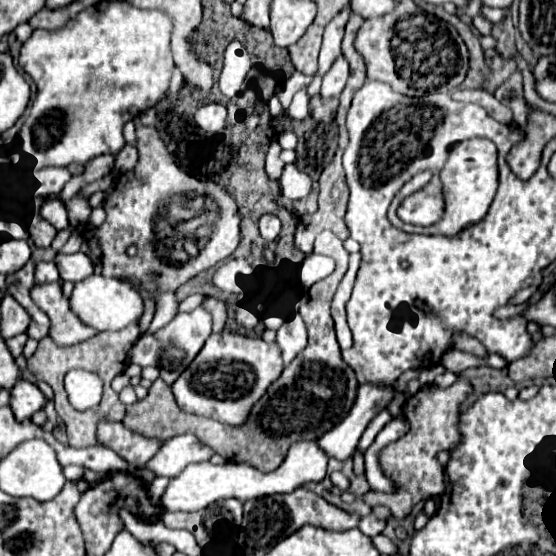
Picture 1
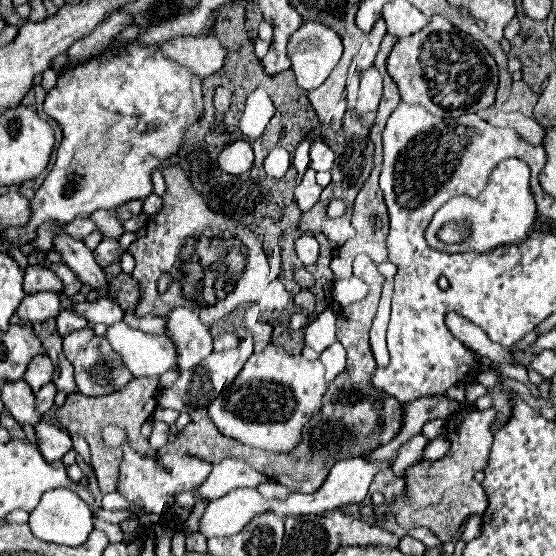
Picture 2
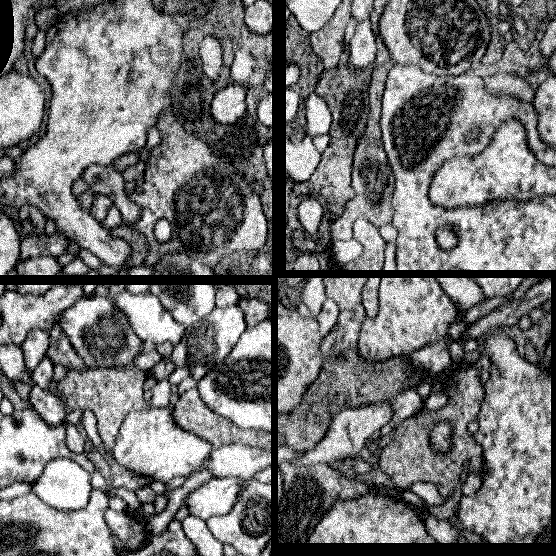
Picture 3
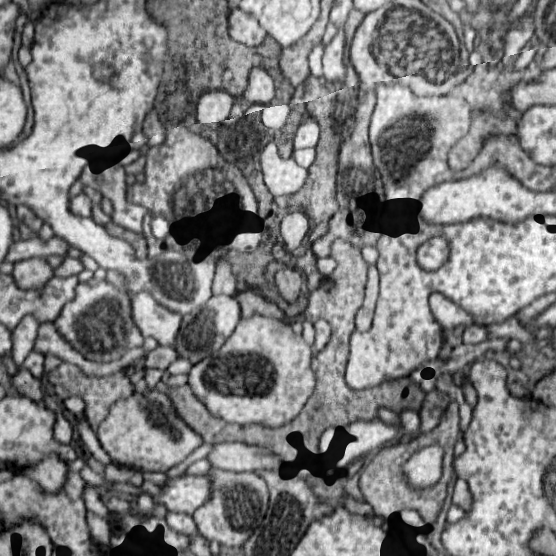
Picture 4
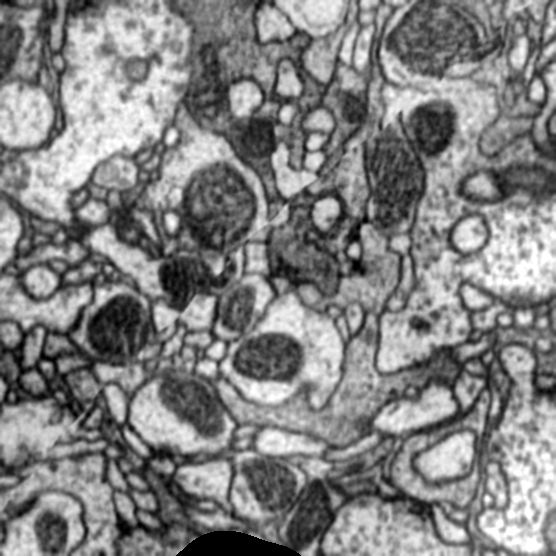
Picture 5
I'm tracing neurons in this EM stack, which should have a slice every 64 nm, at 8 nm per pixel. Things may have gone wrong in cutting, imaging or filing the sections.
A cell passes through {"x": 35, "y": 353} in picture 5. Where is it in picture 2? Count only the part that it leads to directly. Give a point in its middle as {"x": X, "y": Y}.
{"x": 41, "y": 371}

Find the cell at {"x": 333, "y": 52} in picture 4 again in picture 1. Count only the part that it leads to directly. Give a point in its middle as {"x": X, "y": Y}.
{"x": 334, "y": 83}

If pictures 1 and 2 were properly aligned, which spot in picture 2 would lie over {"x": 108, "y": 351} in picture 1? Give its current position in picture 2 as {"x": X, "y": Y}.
{"x": 138, "y": 395}

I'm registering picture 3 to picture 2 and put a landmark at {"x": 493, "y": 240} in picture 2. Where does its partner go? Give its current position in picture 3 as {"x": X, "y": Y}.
{"x": 495, "y": 196}

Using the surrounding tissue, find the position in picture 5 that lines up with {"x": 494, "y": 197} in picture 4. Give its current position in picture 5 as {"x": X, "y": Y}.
{"x": 527, "y": 180}

